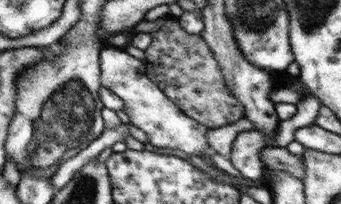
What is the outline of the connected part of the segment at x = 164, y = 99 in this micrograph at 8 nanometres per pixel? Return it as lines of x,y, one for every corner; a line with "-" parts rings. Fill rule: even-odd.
105,45
100,52
100,83
111,90
125,104
125,113
131,124
143,130
149,143
161,149
179,149
193,156
209,148
209,130
199,119
189,118
169,99
146,74
144,61
137,59
126,50

